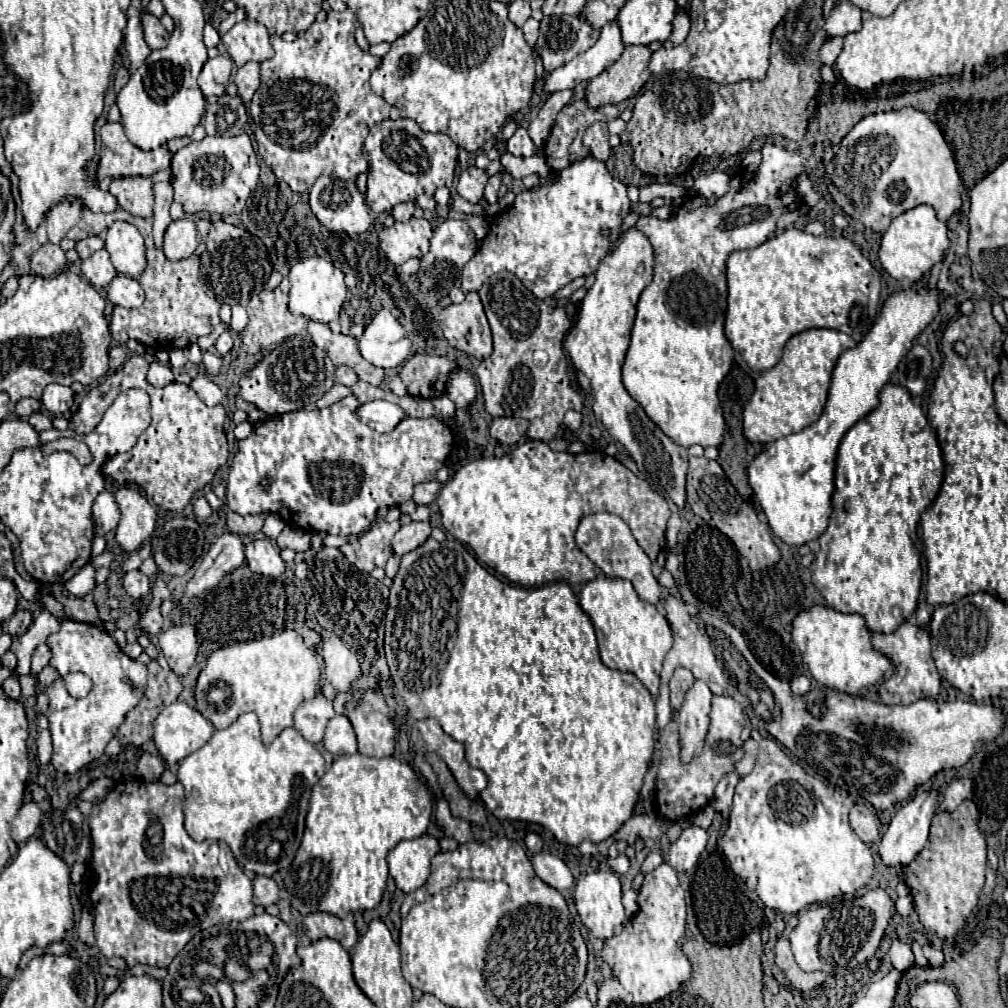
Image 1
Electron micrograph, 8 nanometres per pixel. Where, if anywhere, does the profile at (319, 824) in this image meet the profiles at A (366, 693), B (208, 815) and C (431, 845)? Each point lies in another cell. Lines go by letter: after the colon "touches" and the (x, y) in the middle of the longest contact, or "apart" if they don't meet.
A: touches (374, 756)
B: touches (311, 791)
C: touches (395, 845)

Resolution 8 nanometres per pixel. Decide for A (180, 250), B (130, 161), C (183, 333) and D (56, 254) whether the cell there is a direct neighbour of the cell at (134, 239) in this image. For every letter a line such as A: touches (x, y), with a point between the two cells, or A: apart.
A: apart
B: apart
C: touches (145, 265)
D: apart

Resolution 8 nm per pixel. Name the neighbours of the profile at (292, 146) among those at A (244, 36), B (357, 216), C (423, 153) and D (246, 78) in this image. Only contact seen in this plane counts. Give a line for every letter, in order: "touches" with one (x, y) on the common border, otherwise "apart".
A: touches (273, 50)
B: touches (330, 176)
C: touches (364, 143)
D: touches (258, 86)

